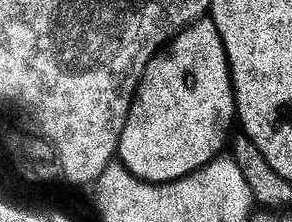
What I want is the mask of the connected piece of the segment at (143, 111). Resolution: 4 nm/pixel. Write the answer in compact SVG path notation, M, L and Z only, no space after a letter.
M208 17L189 24L147 63L128 109L118 159L144 183L175 183L211 164L229 142L228 119L237 118L232 67L222 37Z

